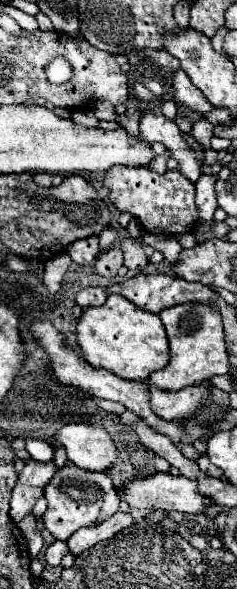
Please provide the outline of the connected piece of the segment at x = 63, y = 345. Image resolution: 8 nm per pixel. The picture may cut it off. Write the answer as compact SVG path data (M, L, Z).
M33 322L31 326L29 326L29 330L31 330L31 334L33 334L33 338L39 342L39 346L47 352L47 356L49 356L49 360L51 360L51 364L53 364L53 372L55 372L55 376L61 380L61 382L65 382L65 384L73 384L73 386L79 386L79 388L83 388L85 392L89 392L91 396L97 396L97 398L103 398L103 400L113 400L113 402L121 402L125 408L131 408L145 424L149 424L153 430L157 430L157 432L161 432L161 434L165 434L165 436L169 436L171 440L173 440L173 444L189 458L189 460L193 460L193 462L197 462L197 452L195 452L195 448L191 446L191 444L181 444L179 440L181 440L181 434L183 434L183 430L181 430L181 426L177 424L177 422L167 422L167 420L161 420L159 416L155 416L153 414L153 410L151 410L151 406L149 406L149 390L145 388L145 384L143 382L133 382L133 380L123 380L123 378L119 378L119 376L115 376L113 372L109 372L109 370L103 370L103 368L93 368L91 364L87 364L75 350L71 350L69 346L67 346L67 340L65 340L65 336L51 324L51 322Z

